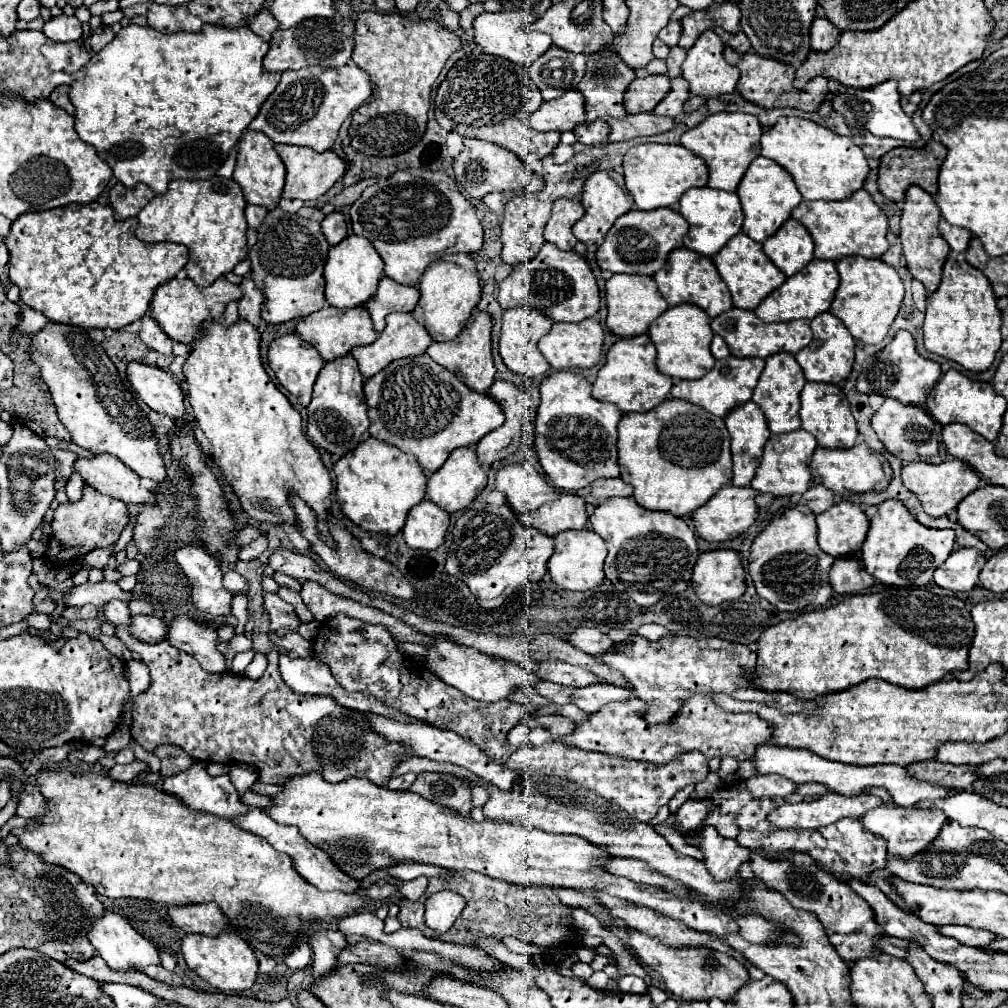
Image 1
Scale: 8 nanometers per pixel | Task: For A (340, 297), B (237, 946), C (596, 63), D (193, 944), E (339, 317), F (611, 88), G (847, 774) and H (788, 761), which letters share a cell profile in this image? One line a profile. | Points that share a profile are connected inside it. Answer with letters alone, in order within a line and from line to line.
A
B D
C F
E
G H

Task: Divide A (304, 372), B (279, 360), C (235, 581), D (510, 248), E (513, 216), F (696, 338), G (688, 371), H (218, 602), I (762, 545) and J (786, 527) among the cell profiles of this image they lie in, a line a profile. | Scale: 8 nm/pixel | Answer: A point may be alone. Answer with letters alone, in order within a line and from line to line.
A B
C
D E
F G
H
I J

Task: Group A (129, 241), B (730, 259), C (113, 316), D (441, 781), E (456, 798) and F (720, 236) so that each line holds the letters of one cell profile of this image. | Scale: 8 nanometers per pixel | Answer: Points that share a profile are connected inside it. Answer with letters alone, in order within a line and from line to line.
A C
B
D E
F

